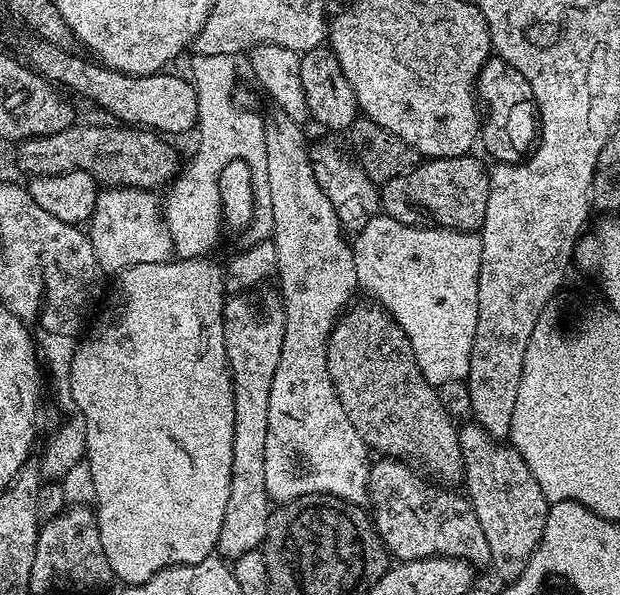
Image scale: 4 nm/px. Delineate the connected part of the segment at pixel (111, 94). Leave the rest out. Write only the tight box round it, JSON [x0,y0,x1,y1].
[88,70,202,136]

